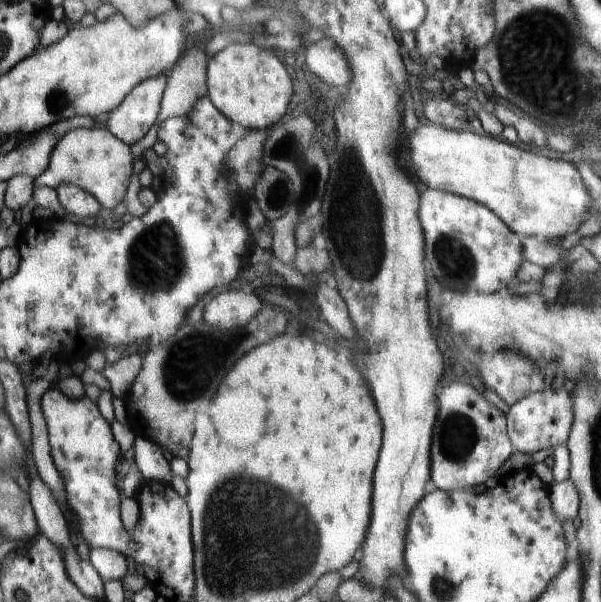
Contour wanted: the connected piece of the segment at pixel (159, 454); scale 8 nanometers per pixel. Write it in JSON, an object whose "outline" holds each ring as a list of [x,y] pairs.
{"outline":[[[136,435],[134,438],[134,460],[144,480],[169,482],[173,477],[168,454],[155,442]]]}

